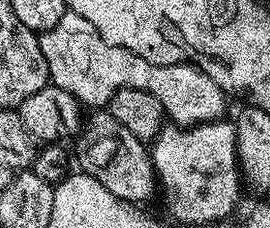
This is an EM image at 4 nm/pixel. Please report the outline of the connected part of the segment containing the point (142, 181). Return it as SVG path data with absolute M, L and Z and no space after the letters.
M95 110L90 115L87 125L86 120L82 125L83 133L82 128L78 133L79 145L75 148L76 153L74 152L78 167L97 178L117 198L136 206L142 205L142 200L149 199L157 192L157 177L148 145L136 138L126 126L121 126L121 122L117 122L111 112Z

